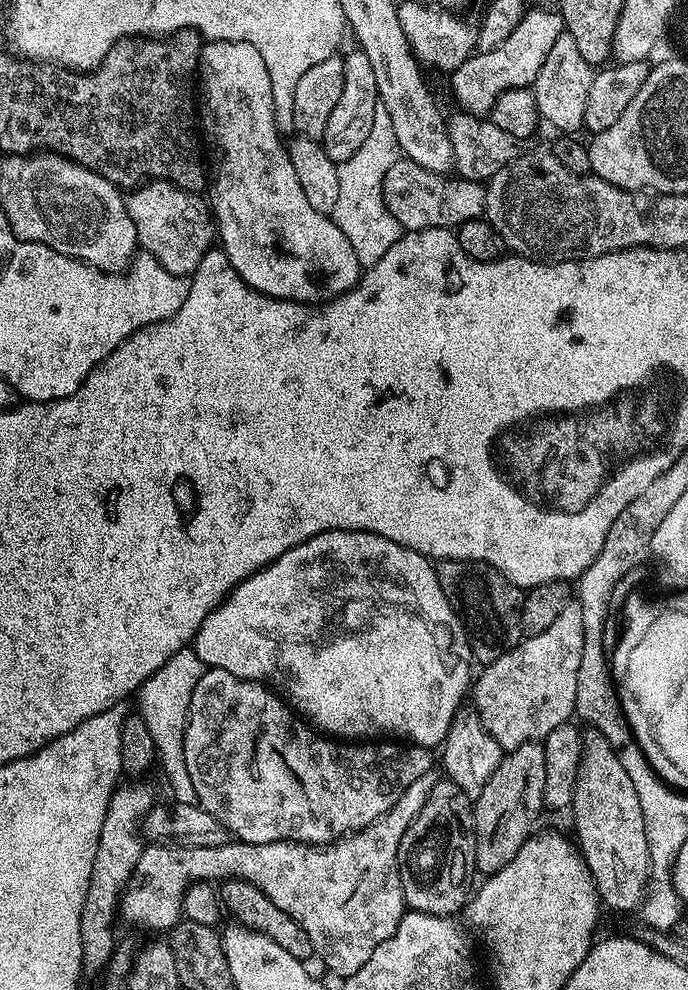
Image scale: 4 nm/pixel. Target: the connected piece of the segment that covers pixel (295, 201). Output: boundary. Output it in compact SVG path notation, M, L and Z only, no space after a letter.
M209 40L200 50L200 67L198 69L198 92L202 97L202 128L205 133L216 136L216 152L220 155L220 161L214 168L214 179L211 181L212 196L210 195L210 207L214 213L214 223L218 229L218 240L222 245L234 270L245 280L252 289L264 296L272 296L275 300L297 300L299 304L327 304L329 300L336 300L342 294L356 287L362 275L362 267L357 254L350 246L350 241L342 230L332 220L331 215L314 210L306 194L302 194L302 185L298 182L298 174L294 174L294 166L288 157L285 141L276 128L274 118L274 98L272 97L272 79L270 70L266 70L266 62L250 42L234 42L233 40Z

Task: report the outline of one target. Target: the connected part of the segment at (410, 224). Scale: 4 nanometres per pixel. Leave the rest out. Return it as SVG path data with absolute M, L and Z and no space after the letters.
M407 158L396 162L383 182L385 204L405 231L432 228L450 230L468 220L479 219L486 210L486 192L481 181L434 173Z

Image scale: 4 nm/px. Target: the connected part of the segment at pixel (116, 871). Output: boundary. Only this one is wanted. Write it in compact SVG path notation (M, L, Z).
M140 778L133 779L132 784L121 783L113 792L110 798L110 806L106 806L106 818L102 822L102 830L98 838L98 850L94 854L94 866L90 874L90 886L86 890L86 902L82 906L82 958L84 959L85 969L90 973L107 969L108 959L112 957L118 945L116 938L116 920L120 911L120 897L123 896L128 888L128 883L132 877L132 871L138 866L138 858L144 853L146 847L142 839L142 825L144 816L157 803L158 796L152 793L152 788L148 784L143 784Z

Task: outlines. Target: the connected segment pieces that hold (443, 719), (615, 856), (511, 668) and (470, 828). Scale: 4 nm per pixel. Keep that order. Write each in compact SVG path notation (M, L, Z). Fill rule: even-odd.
M330 530L329 532L323 532L322 534L318 534L314 538L310 538L306 542L302 542L298 546L294 546L290 550L286 550L286 554L282 554L278 559L274 562L270 562L266 565L265 568L259 568L258 571L253 572L251 576L247 576L241 584L237 584L235 588L232 589L231 592L228 593L227 596L224 597L224 601L215 608L212 613L208 615L206 618L206 622L202 622L202 626L196 632L196 639L194 641L194 651L198 654L198 658L202 661L202 663L208 668L221 668L222 670L230 670L230 674L234 674L238 678L242 678L243 680L258 680L261 684L265 686L271 686L273 689L279 690L286 697L287 703L291 705L293 709L311 727L319 730L321 733L327 734L332 738L399 738L404 742L411 742L414 744L419 744L422 748L427 748L429 750L435 749L436 747L443 745L444 741L448 738L448 731L450 730L450 726L452 725L452 719L456 716L456 713L461 711L462 705L460 704L464 700L464 695L469 695L470 692L470 680L467 680L464 676L459 676L456 672L444 672L441 676L435 676L432 673L432 664L440 663L440 664L452 664L456 660L456 624L458 628L458 617L456 615L456 609L452 607L451 602L449 602L446 597L442 594L437 595L438 588L435 583L431 579L428 580L416 580L413 584L404 584L404 580L400 576L395 576L394 573L388 572L383 576L380 573L380 560L376 556L397 556L398 559L401 560L402 563L408 564L411 560L414 560L414 554L408 548L403 548L398 542L390 542L390 538L382 538L378 534L374 534L373 532L351 532L350 530ZM432 595L437 595L436 600L436 616L432 613ZM436 631L440 631L440 653L432 652L432 640L431 636L435 634Z
M599 730L584 732L584 754L570 815L576 823L575 843L594 878L603 907L613 908L616 912L635 913L640 905L645 903L646 893L650 888L648 875L653 875L654 872L650 858L650 846L646 838L646 822L642 814L641 803L638 802L637 791L634 790L634 781L631 780L630 774L626 774L618 754L612 749L611 741Z
M573 602L566 605L562 614L558 614L558 618L554 618L554 622L546 626L546 630L533 636L525 635L515 648L499 656L494 663L483 665L484 673L474 680L474 710L480 715L488 733L500 743L501 748L511 750L523 744L542 742L548 737L550 730L558 730L558 726L573 719L583 640L582 610L579 603Z
M447 778L437 779L434 790L430 790L430 798L426 798L426 806L418 810L418 818L410 822L406 834L400 843L400 881L405 905L411 911L425 912L435 916L455 917L456 911L463 909L473 891L472 876L476 871L476 827L474 826L473 797L466 795L462 786L458 786Z

